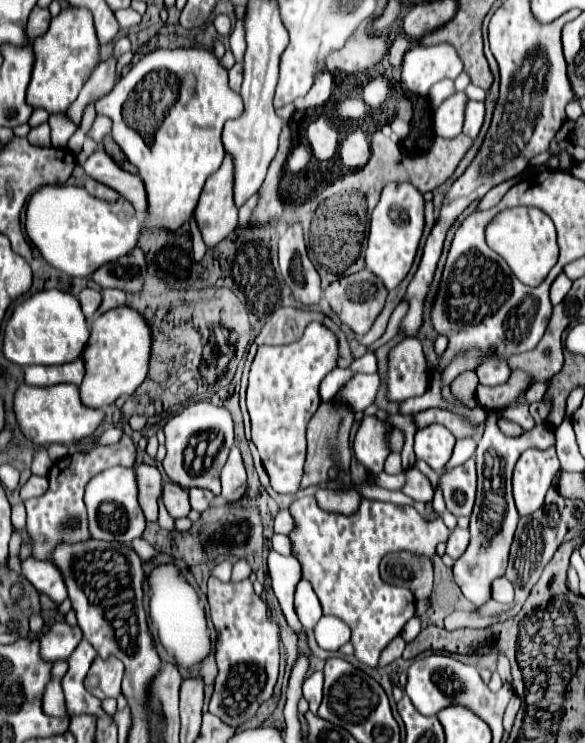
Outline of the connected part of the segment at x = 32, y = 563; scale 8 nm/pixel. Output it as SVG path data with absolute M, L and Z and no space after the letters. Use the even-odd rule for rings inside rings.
M26 557L20 561L20 567L22 567L22 573L20 573L22 579L32 583L40 593L50 595L52 601L62 603L68 597L64 577L54 563L50 563L50 561L42 563L32 557Z

